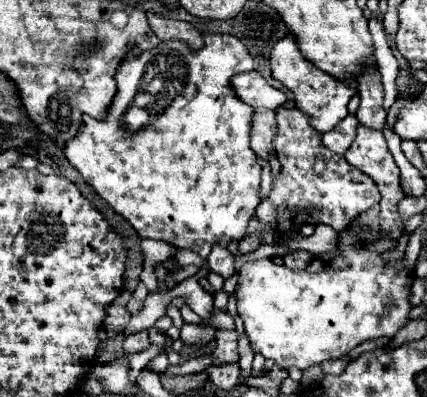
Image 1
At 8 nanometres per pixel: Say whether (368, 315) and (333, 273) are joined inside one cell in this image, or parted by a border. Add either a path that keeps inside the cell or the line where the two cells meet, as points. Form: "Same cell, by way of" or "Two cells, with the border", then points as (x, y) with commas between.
Same cell, by way of (360, 334), (348, 327), (330, 291)

